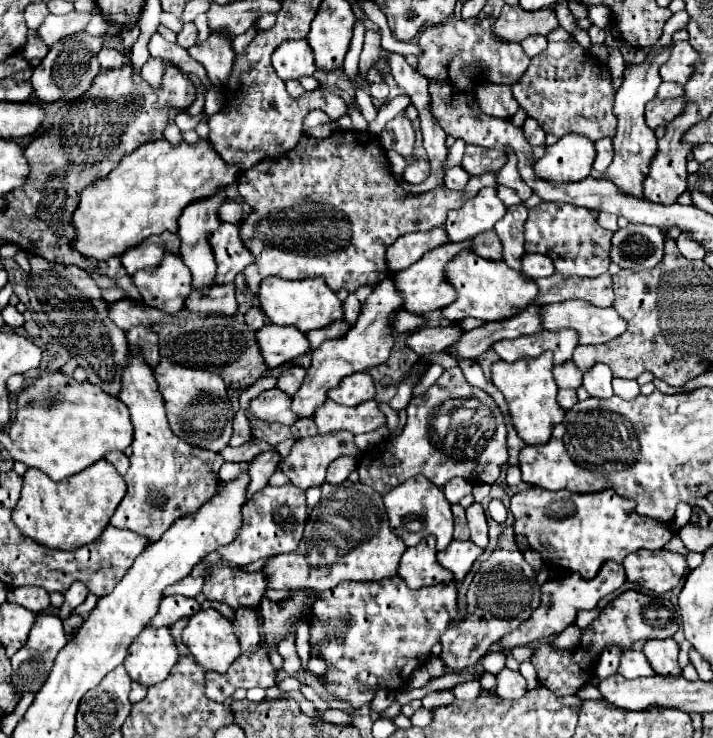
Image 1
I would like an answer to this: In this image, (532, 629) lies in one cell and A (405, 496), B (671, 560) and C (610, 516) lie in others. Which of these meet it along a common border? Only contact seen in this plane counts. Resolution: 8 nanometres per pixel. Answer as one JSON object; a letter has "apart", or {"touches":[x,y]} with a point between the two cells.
{"A":"apart","B":{"touches":[624,571]},"C":{"touches":[596,574]}}

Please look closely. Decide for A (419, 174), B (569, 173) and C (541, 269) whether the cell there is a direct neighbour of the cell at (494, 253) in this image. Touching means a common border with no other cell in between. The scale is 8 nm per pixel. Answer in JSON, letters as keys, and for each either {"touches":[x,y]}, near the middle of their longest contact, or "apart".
{"A":"apart","B":"apart","C":"apart"}

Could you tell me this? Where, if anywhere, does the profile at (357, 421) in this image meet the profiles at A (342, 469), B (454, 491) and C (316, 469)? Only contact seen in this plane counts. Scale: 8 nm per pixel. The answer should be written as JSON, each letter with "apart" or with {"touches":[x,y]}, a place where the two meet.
{"A":"apart","B":"apart","C":{"touches":[338,431]}}

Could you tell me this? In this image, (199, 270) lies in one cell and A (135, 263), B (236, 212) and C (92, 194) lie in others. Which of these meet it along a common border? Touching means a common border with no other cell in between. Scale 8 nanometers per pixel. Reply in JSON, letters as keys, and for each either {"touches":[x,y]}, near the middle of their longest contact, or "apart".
{"A":{"touches":[180,243]},"B":{"touches":[216,211]},"C":{"touches":[194,202]}}

